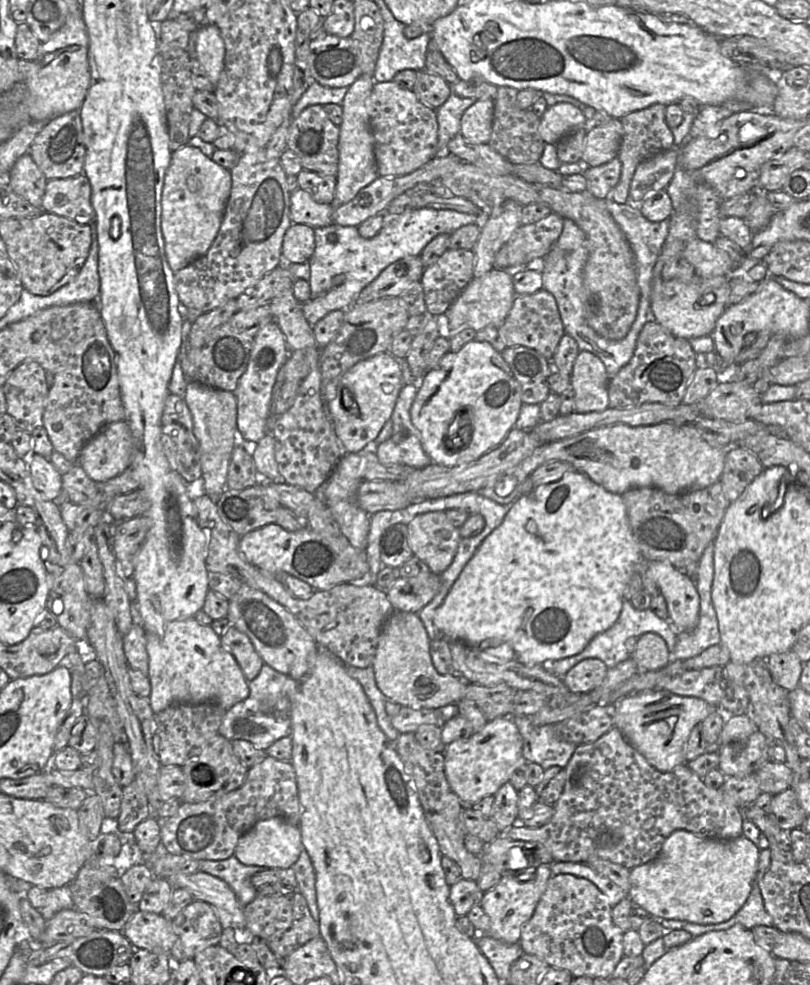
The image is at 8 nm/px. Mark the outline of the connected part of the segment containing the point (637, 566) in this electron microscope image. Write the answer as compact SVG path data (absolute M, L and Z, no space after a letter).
M568 471L563 477L553 483L542 484L526 495L520 496L512 504L502 523L494 529L481 543L471 559L459 574L442 604L435 610L434 625L448 640L460 641L472 649L486 655L492 655L503 660L515 660L526 666L545 665L550 662L567 658L581 652L598 634L609 629L617 620L623 603L623 590L633 572L644 572L656 583L667 605L669 618L676 632L694 629L699 619L700 598L694 579L688 577L668 562L646 561L633 536L626 506L621 495L608 492L593 482L588 476L576 471Z

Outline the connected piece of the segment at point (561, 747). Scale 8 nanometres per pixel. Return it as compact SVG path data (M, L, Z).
M510 716L523 738L523 756L525 761L537 763L544 770L553 766L565 768L578 745L561 739L556 734L555 724L535 726L529 716Z

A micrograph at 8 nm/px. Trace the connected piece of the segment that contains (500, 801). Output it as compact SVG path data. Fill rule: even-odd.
M509 781L502 785L494 795L492 818L501 833L505 833L518 822L518 798L518 791Z

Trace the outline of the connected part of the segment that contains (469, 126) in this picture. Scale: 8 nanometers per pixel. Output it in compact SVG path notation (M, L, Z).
M478 99L461 118L460 134L470 143L488 144L493 124L493 99Z

